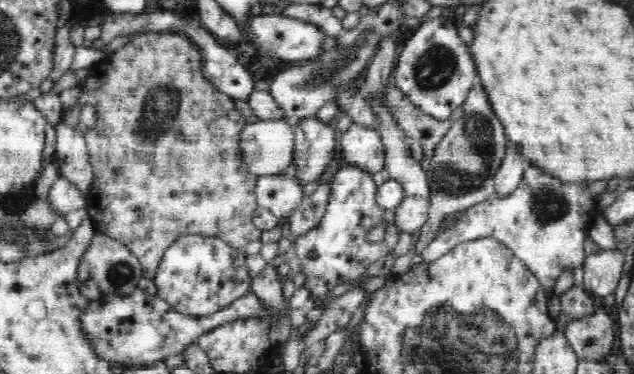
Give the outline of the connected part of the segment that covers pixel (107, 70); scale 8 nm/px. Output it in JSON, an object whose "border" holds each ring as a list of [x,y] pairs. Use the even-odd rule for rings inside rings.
{"border":[[[144,33],[132,38],[83,73],[79,85],[80,96],[74,104],[74,108],[92,104],[98,116],[94,126],[83,131],[94,173],[86,196],[84,215],[100,233],[127,246],[138,257],[143,276],[149,280],[155,277],[166,248],[178,238],[186,235],[221,237],[234,248],[242,248],[250,241],[260,239],[262,233],[252,220],[252,211],[257,207],[257,176],[244,168],[240,158],[238,166],[228,172],[226,164],[234,154],[222,152],[222,158],[218,156],[218,150],[216,154],[210,154],[212,148],[240,148],[240,134],[247,123],[246,117],[240,114],[234,100],[204,78],[202,64],[204,54],[186,35]],[[179,95],[192,95],[192,108],[182,108],[190,110],[190,114],[182,112],[174,118],[174,112],[160,112],[158,118],[158,108],[164,110],[168,106],[166,102]]]}

